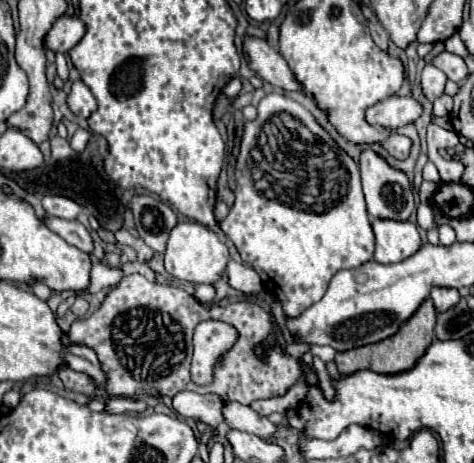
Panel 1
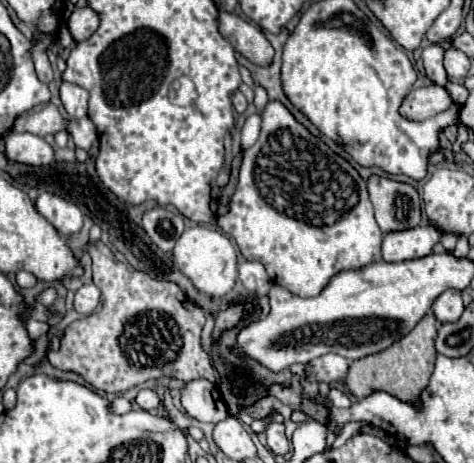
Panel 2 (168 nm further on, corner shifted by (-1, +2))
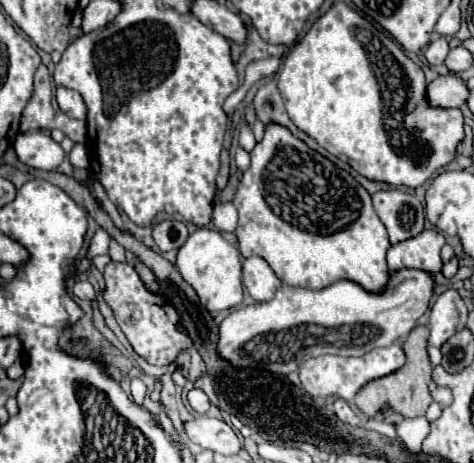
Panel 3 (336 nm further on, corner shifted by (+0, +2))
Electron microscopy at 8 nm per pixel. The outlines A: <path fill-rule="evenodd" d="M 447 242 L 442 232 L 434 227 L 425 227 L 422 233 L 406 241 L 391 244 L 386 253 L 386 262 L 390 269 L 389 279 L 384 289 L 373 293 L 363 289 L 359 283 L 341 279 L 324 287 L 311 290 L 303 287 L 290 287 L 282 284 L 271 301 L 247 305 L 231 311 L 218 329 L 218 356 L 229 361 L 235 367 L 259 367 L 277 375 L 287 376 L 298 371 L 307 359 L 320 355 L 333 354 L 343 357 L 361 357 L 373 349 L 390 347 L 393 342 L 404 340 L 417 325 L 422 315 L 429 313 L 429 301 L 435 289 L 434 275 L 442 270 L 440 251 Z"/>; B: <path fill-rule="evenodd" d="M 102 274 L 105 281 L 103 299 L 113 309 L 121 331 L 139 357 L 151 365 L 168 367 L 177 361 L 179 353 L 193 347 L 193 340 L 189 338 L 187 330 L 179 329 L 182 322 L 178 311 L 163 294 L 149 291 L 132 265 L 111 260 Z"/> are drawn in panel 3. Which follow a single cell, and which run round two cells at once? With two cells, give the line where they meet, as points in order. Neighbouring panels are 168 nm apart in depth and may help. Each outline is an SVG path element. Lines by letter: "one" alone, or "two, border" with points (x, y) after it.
A: two, border (390, 272), (398, 268), (411, 267), (420, 268), (433, 275)
B: one

